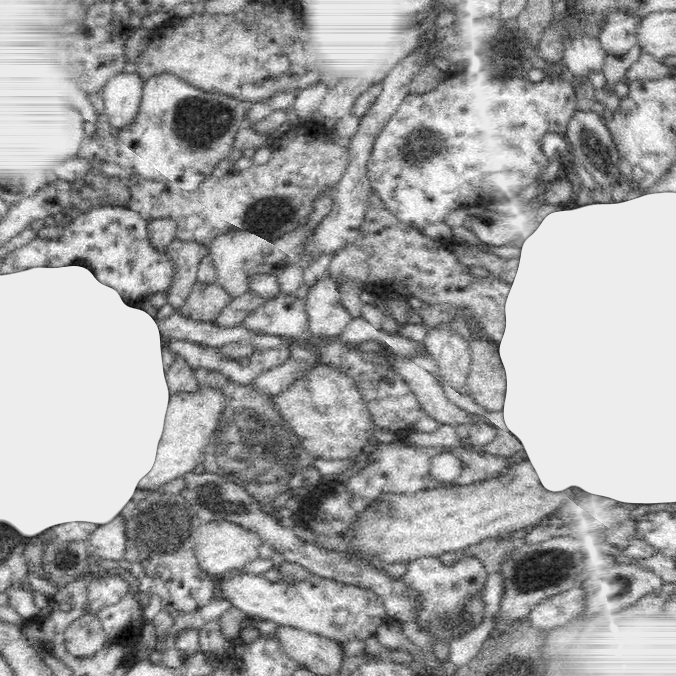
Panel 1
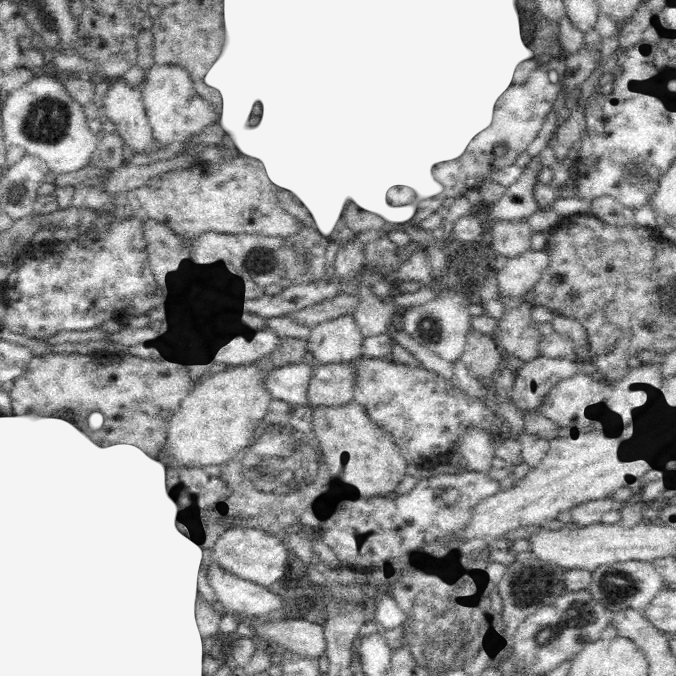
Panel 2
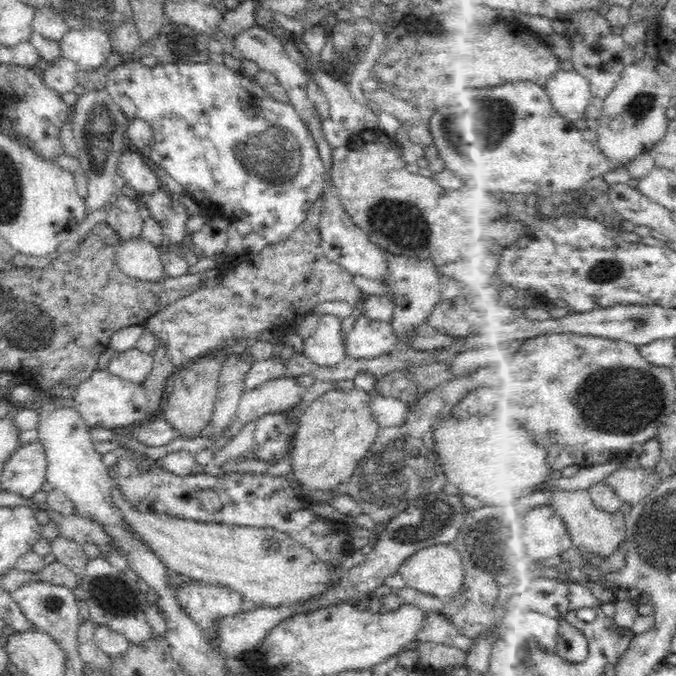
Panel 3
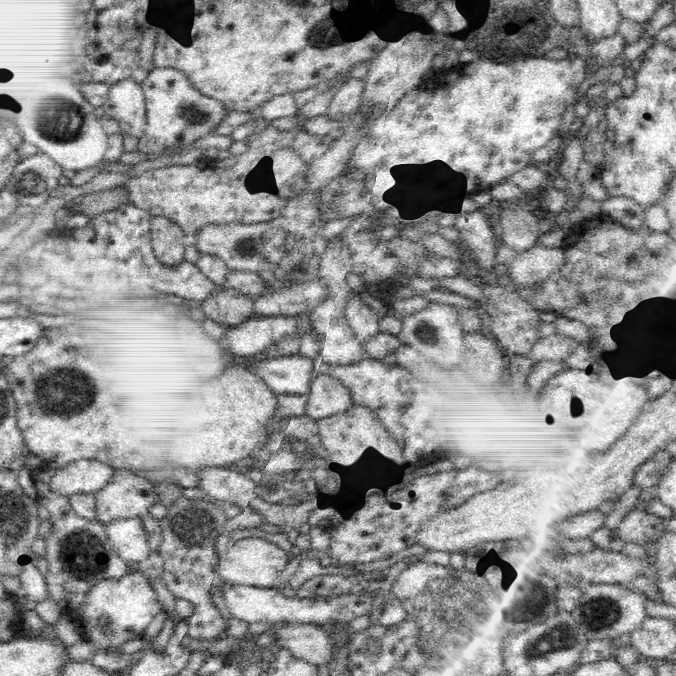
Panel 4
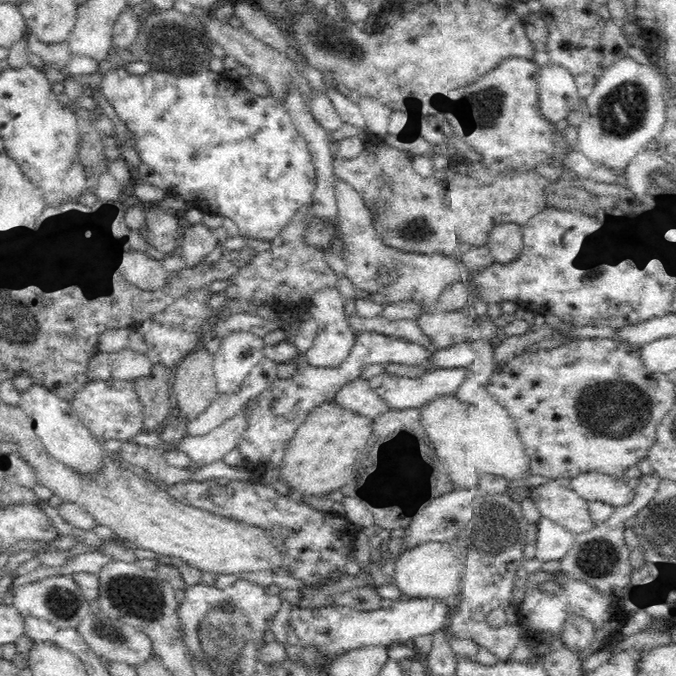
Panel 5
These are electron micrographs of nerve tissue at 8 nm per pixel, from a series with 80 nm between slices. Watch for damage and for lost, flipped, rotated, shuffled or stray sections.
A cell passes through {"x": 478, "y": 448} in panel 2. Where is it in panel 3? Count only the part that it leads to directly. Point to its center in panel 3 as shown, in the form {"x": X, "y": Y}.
{"x": 281, "y": 393}

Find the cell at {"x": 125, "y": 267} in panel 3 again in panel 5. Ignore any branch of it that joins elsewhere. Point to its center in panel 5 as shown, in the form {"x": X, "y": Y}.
{"x": 145, "y": 272}

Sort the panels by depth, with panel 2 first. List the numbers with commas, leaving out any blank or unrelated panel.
2, 4, 5, 1, 3

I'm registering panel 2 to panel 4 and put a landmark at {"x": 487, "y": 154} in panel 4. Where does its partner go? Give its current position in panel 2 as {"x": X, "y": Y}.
{"x": 481, "y": 156}

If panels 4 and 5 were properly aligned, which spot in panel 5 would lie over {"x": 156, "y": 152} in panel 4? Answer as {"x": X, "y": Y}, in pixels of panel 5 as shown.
{"x": 522, "y": 147}

